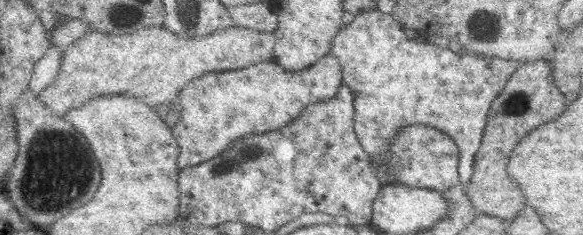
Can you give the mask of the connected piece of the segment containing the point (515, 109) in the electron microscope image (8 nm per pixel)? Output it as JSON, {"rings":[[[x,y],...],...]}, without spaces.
{"rings":[[[546,61],[524,63],[516,73],[512,73],[510,81],[506,83],[504,91],[494,99],[488,113],[484,139],[474,161],[474,175],[468,185],[468,197],[480,213],[500,219],[518,215],[518,211],[524,207],[524,197],[518,183],[506,173],[510,153],[528,131],[562,115],[564,109],[564,97],[556,89],[556,85],[550,83],[550,65]]]}

